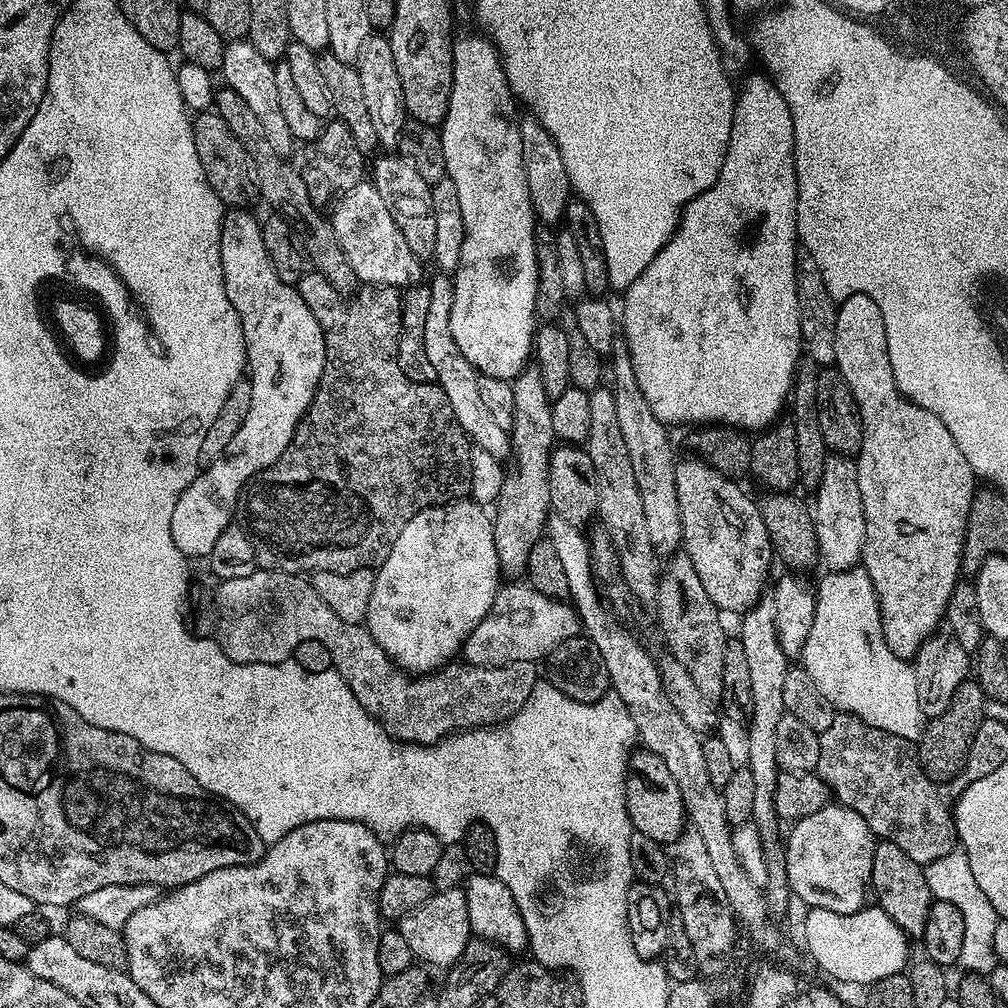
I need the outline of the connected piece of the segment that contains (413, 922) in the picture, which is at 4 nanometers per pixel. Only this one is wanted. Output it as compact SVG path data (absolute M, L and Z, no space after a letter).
M463 887L433 891L432 896L422 902L422 906L418 906L418 910L400 919L398 930L402 938L406 938L413 957L421 965L433 964L439 970L451 968L454 962L458 962L462 950L466 950L466 942L473 939L470 914L466 914L466 894Z

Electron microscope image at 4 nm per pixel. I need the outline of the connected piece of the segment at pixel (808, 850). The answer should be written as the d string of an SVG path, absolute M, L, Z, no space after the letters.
M829 802L815 814L795 821L791 828L788 845L785 843L782 848L791 895L808 908L834 910L838 914L854 914L865 907L877 841L862 814Z

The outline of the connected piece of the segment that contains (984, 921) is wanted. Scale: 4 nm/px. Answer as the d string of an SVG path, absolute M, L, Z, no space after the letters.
M954 850L942 858L928 864L924 868L926 882L932 891L933 900L950 902L950 906L958 906L962 913L962 922L966 924L966 934L962 938L962 954L959 967L965 973L973 972L979 976L991 977L992 971L998 967L998 961L994 950L994 930L998 923L998 917L994 906L990 906L990 900L974 882L974 874L970 870L970 862L963 850Z

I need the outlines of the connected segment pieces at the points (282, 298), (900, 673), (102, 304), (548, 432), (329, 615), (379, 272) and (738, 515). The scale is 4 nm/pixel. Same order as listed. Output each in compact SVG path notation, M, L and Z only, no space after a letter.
M228 210L220 226L220 257L222 258L222 274L226 294L238 310L244 345L246 346L246 372L252 381L250 390L250 410L246 414L246 422L238 426L238 434L230 438L230 446L222 450L222 454L211 464L201 467L194 482L182 490L178 503L174 506L174 515L170 518L170 534L174 538L174 546L186 558L200 556L206 558L210 550L214 550L214 542L218 542L222 530L233 523L237 515L236 501L245 484L271 464L290 446L300 419L308 413L310 402L314 398L317 386L320 385L326 346L322 326L318 326L318 318L310 314L310 306L302 302L299 291L293 285L282 282L266 254L266 242L262 242L262 224L248 213L248 210Z
M860 566L828 572L821 578L820 585L815 585L814 591L814 626L810 626L810 638L806 638L802 653L804 672L810 674L814 686L818 686L837 713L857 716L862 722L903 740L919 741L924 734L926 717L922 714L922 706L918 706L918 682L912 679L911 663L895 656L890 646L886 646L886 638L880 634L880 603L868 573Z
M44 276L44 280L36 280L42 295L36 300L36 320L44 324L44 332L48 332L48 340L56 347L59 356L80 372L80 376L88 376L88 380L100 380L100 376L108 376L112 372L112 364L116 364L116 352L120 352L120 332L116 332L116 316L112 316L112 308L108 308L108 300L96 292L96 288L88 288L88 284L80 284L80 280L72 280L72 276Z
M527 367L511 383L514 390L514 426L510 430L512 451L510 467L504 473L500 498L494 505L494 550L498 554L501 573L508 578L520 578L527 573L530 546L534 546L546 532L550 515L548 463L557 443L554 434L552 401L546 394L541 374L535 367Z
M257 570L246 574L246 578L230 578L229 580L221 580L215 585L214 599L216 601L216 629L215 639L218 641L222 651L239 664L277 664L291 657L292 651L298 646L302 646L302 642L322 642L326 646L326 650L330 650L330 658L332 659L332 668L338 674L342 674L342 678L350 686L350 690L354 690L354 698L358 698L358 702L369 712L376 720L377 724L384 727L385 732L396 742L411 742L414 744L427 744L434 746L436 743L446 736L451 736L453 732L461 730L471 730L474 728L483 728L485 726L495 726L505 720L509 720L518 709L530 698L530 694L536 688L538 677L536 677L535 663L527 664L526 662L514 662L506 666L498 666L497 668L476 668L473 664L467 662L449 663L447 666L427 674L409 674L404 669L394 664L386 650L382 650L382 646L378 646L378 642L374 642L374 638L368 633L364 624L351 624L350 622L342 622L342 618L338 618L338 614L334 614L334 610L330 610L330 606L326 606L326 602L322 602L322 598L312 587L307 579L303 580L303 575L295 572L266 572Z
M361 182L346 190L335 201L332 210L332 225L357 281L368 286L388 284L392 288L404 290L407 284L419 278L422 262L412 253L410 246L406 246L402 230L398 230L394 218L390 218L390 210L386 210L386 202L382 202L382 194L378 194L373 184Z
M681 459L674 482L678 486L678 510L682 514L682 552L694 562L694 570L721 613L743 614L765 595L764 583L774 565L774 553L759 503L751 500L733 477L725 476L704 459Z

